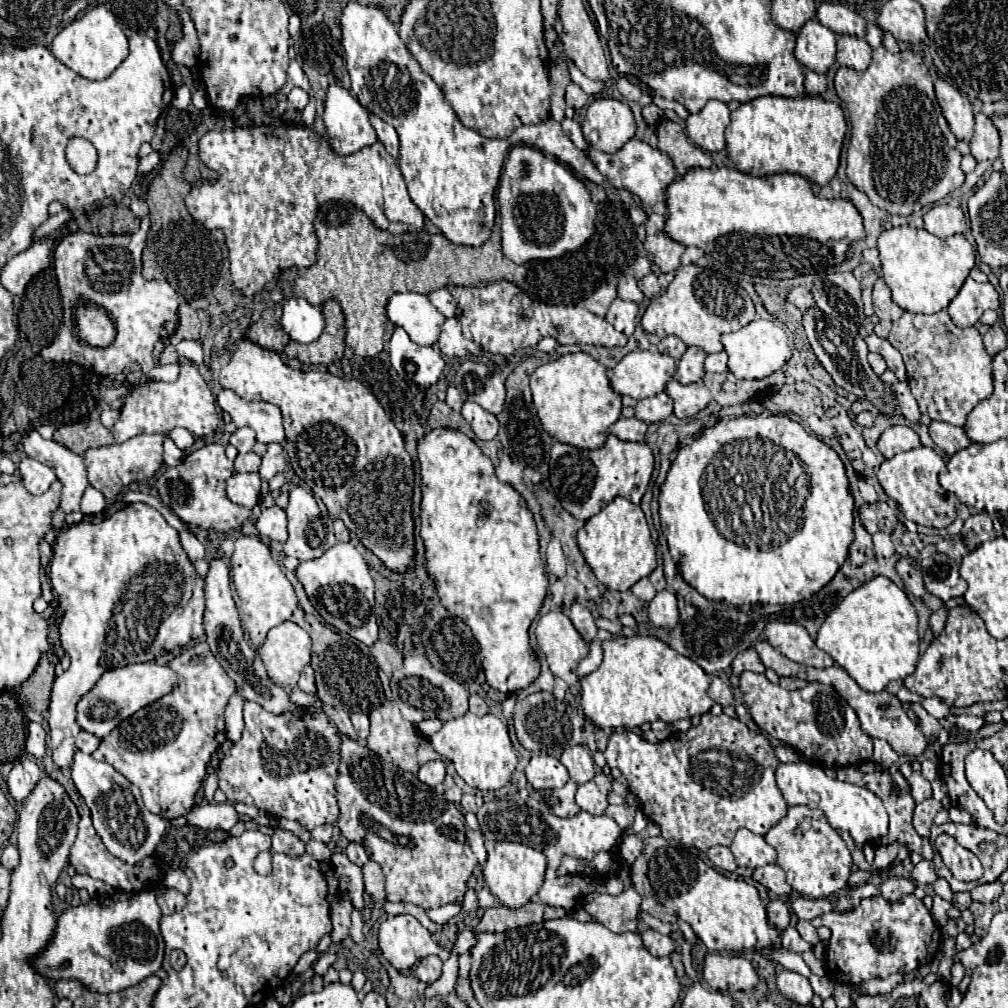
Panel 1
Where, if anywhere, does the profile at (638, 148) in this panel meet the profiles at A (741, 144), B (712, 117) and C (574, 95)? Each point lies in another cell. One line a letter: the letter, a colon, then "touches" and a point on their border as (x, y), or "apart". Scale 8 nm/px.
A: apart
B: apart
C: apart

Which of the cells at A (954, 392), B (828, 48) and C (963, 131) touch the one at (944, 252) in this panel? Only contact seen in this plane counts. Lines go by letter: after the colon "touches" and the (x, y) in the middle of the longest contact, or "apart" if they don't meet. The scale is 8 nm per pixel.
A: touches (925, 313)
B: apart
C: apart

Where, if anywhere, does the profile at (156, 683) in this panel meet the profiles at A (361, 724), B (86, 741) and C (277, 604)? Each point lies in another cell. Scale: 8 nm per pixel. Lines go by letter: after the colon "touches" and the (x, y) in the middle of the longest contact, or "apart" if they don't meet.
A: apart
B: touches (92, 733)
C: apart

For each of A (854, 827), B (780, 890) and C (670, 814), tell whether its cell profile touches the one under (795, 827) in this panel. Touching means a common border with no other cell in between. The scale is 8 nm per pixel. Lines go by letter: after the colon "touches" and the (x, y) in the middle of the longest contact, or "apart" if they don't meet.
A: touches (823, 813)
B: touches (785, 876)
C: touches (777, 822)

